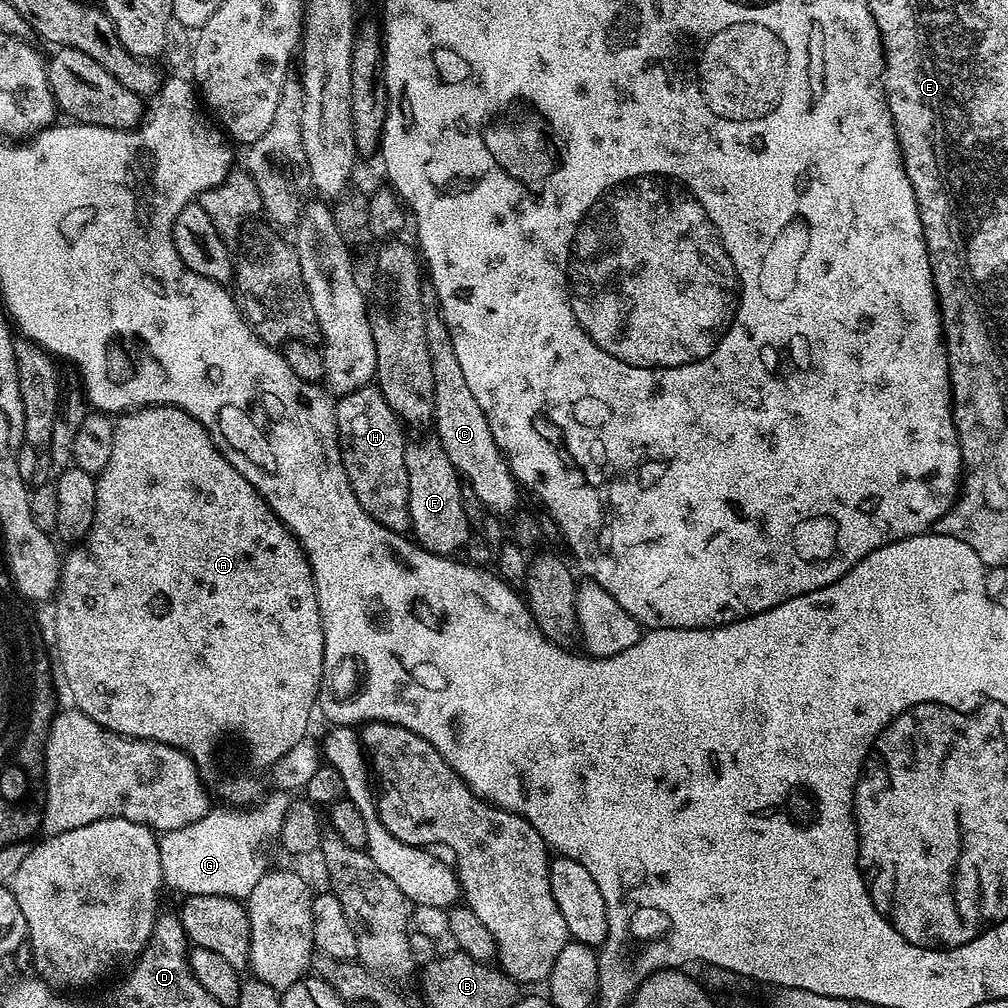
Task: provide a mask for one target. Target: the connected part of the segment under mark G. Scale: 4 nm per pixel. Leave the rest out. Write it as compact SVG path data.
M287 791L273 793L268 804L257 803L243 810L236 806L213 807L198 822L163 833L159 842L165 885L184 896L214 894L246 901L258 880L269 871L268 847L279 837L290 803Z

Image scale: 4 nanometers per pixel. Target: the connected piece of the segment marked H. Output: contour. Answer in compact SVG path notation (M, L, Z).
M375 386L356 388L353 392L344 392L341 397L334 404L334 419L342 462L346 466L354 498L358 498L362 510L366 510L366 514L382 526L392 532L407 533L412 519L408 505L410 486L406 474L406 437L402 421Z

